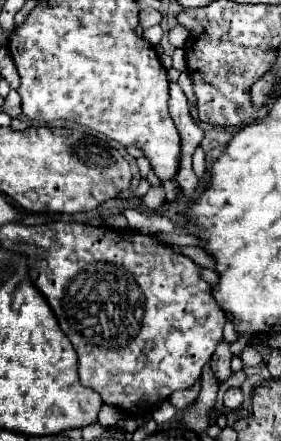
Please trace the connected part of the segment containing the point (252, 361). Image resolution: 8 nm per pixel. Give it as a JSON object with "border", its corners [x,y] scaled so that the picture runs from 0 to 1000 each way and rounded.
{"border":[[[879,785],[865,798],[858,798],[858,816],[865,816],[865,830],[915,830],[915,825],[929,825],[929,803],[907,794],[907,789],[893,789],[893,785]]]}

